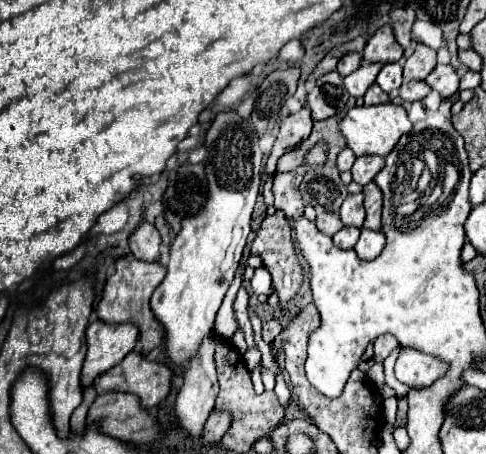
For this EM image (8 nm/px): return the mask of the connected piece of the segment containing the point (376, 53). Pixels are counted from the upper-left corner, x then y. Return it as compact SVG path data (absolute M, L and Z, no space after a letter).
M386 24L368 38L362 58L366 62L398 62L402 58L402 52L404 48L396 42L392 28Z

